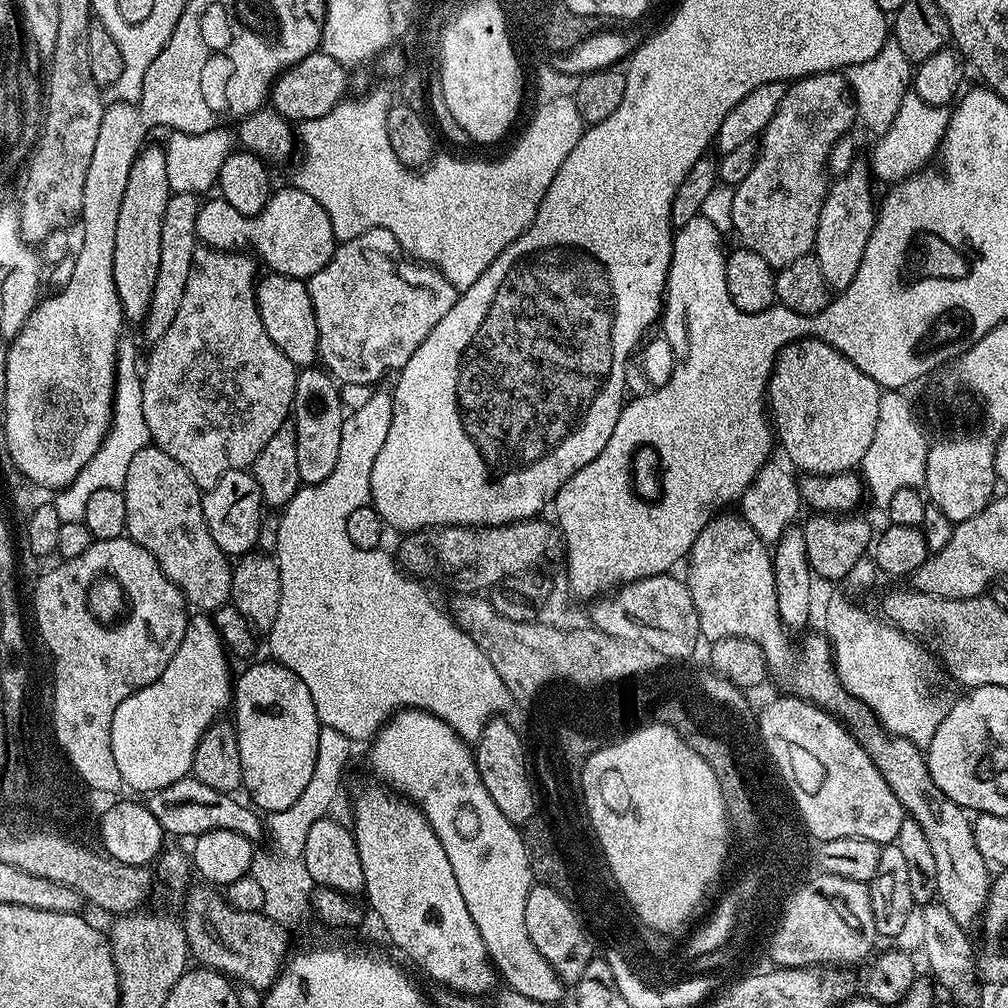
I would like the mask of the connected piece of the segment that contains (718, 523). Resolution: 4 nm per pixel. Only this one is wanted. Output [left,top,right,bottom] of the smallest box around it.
[686,514,993,926]

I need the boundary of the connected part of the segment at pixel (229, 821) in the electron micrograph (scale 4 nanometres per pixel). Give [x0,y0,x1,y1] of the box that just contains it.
[146,774,266,841]

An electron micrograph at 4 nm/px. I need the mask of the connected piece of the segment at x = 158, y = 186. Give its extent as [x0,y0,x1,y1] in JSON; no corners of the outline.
[114,146,170,325]

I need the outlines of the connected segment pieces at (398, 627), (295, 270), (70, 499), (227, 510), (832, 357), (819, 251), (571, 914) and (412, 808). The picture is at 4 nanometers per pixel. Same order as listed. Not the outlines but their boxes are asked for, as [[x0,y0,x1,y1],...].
[[266,391,510,742],[196,186,338,281],[51,346,150,524],[202,471,266,558],[767,340,881,476],[814,162,878,293],[526,883,594,985],[350,782,498,998]]

